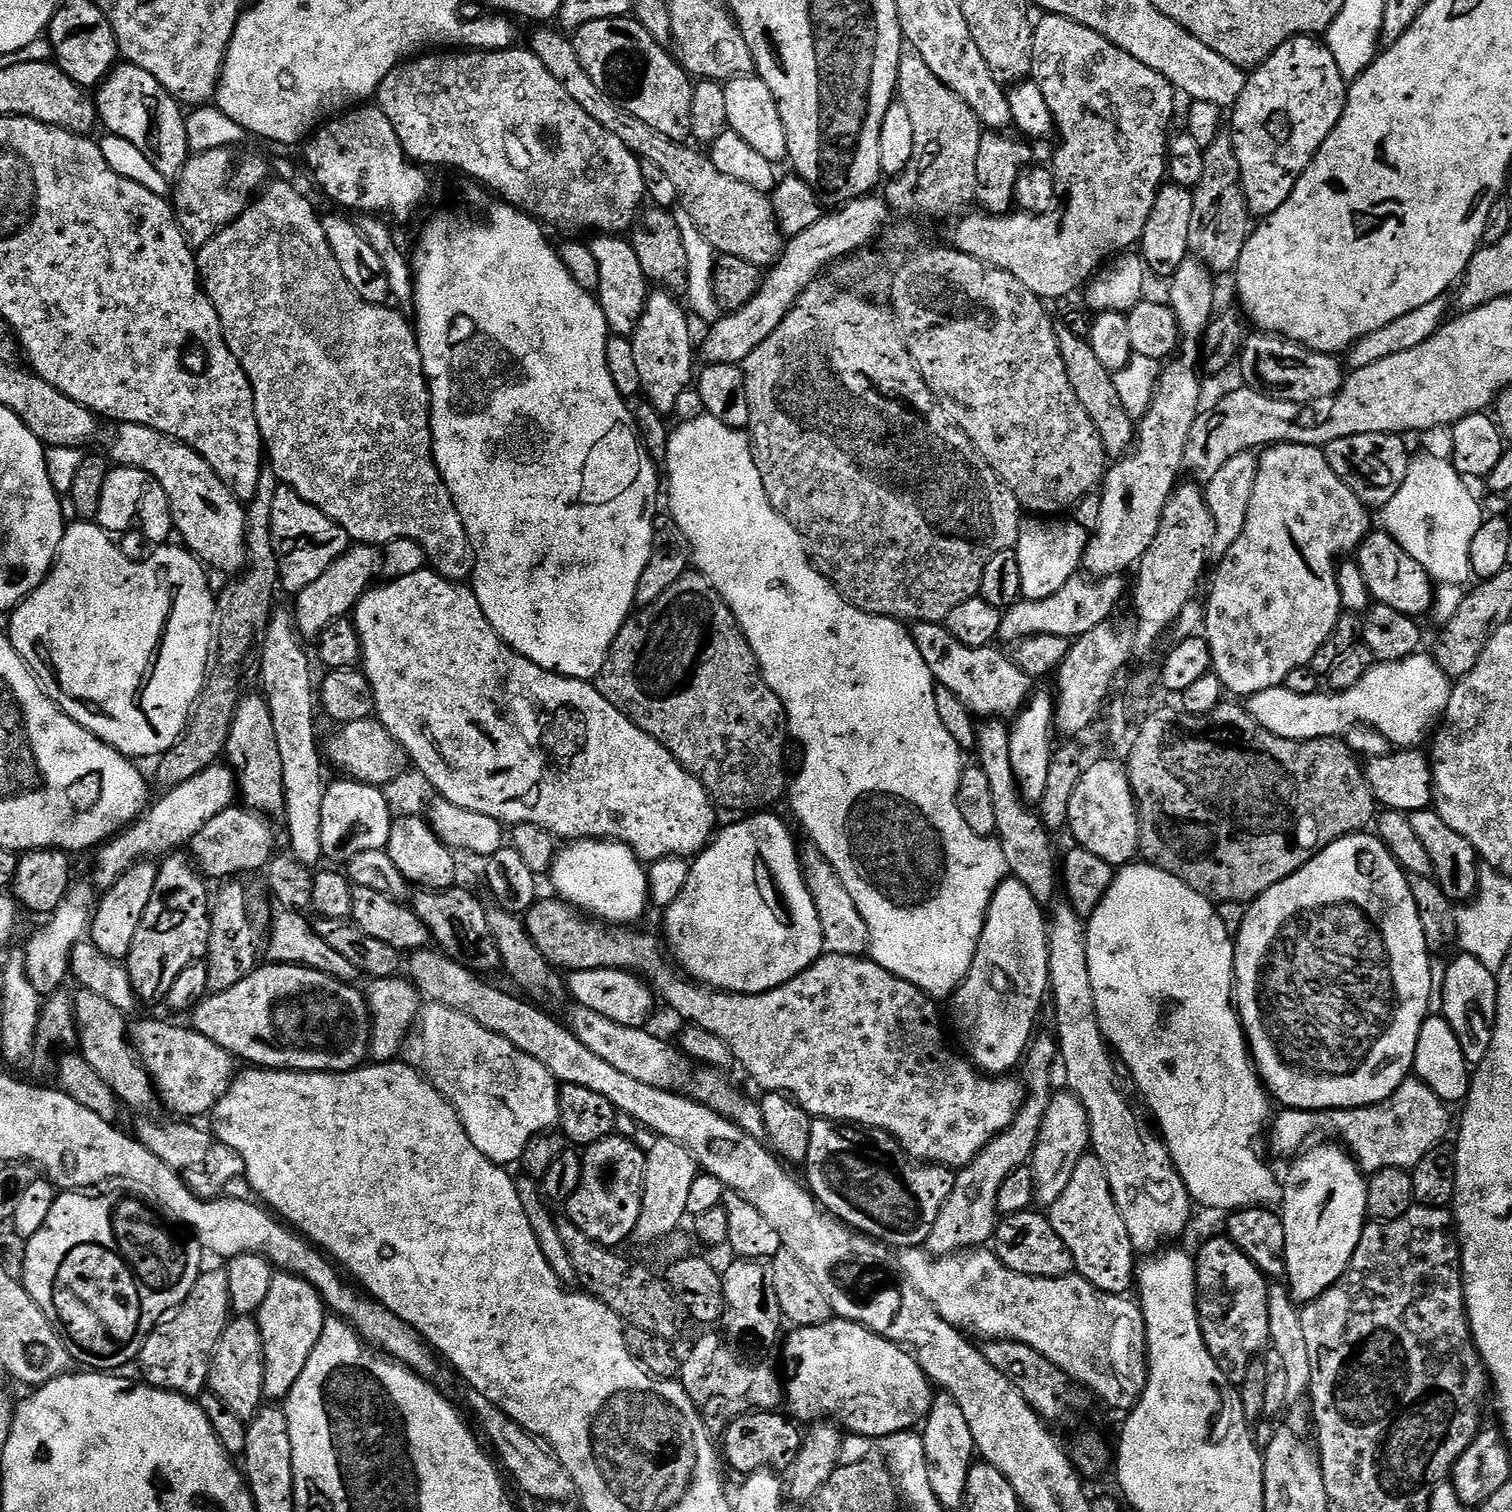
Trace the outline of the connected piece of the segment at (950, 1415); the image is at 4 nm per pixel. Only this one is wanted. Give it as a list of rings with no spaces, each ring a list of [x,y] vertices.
[[[949,1394],[937,1395],[932,1402],[932,1409],[928,1411],[922,1424],[926,1462],[928,1463],[928,1477],[932,1487],[932,1496],[944,1508],[956,1508],[965,1503],[968,1494],[968,1475],[977,1455],[974,1434],[970,1432],[970,1425],[966,1422],[966,1414],[962,1414],[962,1406],[956,1404],[956,1399]]]

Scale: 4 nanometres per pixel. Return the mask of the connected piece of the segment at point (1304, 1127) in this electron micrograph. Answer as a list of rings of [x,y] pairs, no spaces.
[[[1409,1078],[1402,1086],[1398,1086],[1394,1094],[1390,1094],[1390,1098],[1370,1106],[1327,1110],[1284,1108],[1277,1116],[1275,1113],[1266,1132],[1266,1141],[1274,1155],[1295,1158],[1309,1145],[1323,1144],[1327,1138],[1343,1145],[1365,1174],[1387,1168],[1410,1170],[1418,1166],[1418,1162],[1422,1162],[1430,1150],[1449,1139],[1448,1131],[1451,1128],[1453,1131],[1454,1116],[1448,1112],[1451,1112],[1449,1105],[1440,1100],[1430,1086]]]

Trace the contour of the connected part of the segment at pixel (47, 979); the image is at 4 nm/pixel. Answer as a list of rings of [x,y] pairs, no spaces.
[[[87,883],[79,884],[69,888],[66,899],[45,919],[48,921],[44,929],[34,933],[28,940],[28,946],[23,947],[25,969],[34,990],[41,998],[47,998],[65,987],[64,979],[67,976],[69,979],[72,968],[72,952],[89,935],[94,904],[93,889]]]

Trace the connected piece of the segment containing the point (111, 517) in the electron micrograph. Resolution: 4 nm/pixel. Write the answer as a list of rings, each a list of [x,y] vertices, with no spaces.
[[[113,467],[102,485],[102,498],[98,501],[95,523],[107,533],[117,534],[116,532],[126,531],[135,520],[140,523],[145,538],[153,540],[153,545],[163,545],[167,541],[164,539],[170,534],[173,535],[170,502],[166,498],[166,490],[162,490],[160,483],[143,468]]]

